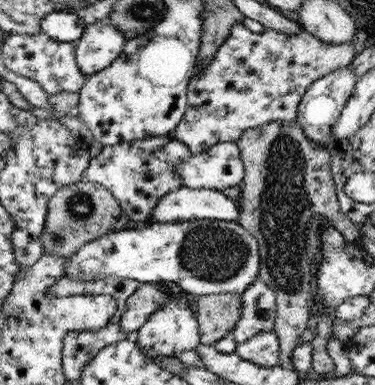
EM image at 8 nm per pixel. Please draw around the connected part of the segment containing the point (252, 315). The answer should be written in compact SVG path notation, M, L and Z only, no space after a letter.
M259 277L242 293L243 315L231 332L238 345L262 331L273 331L276 319L276 293L266 287Z

